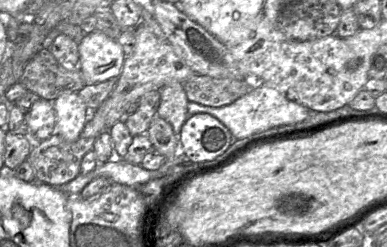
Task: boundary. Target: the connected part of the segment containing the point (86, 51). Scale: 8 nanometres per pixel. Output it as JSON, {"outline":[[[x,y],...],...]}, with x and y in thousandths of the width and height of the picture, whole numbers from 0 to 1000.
{"outline":[[[243,121],[202,162],[202,283],[222,344],[302,320],[323,219],[300,158]]]}

